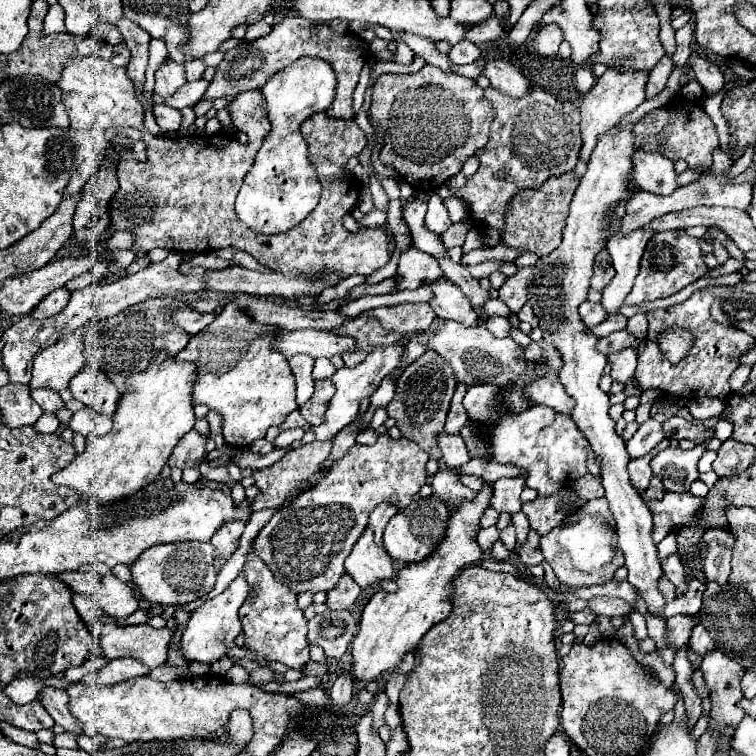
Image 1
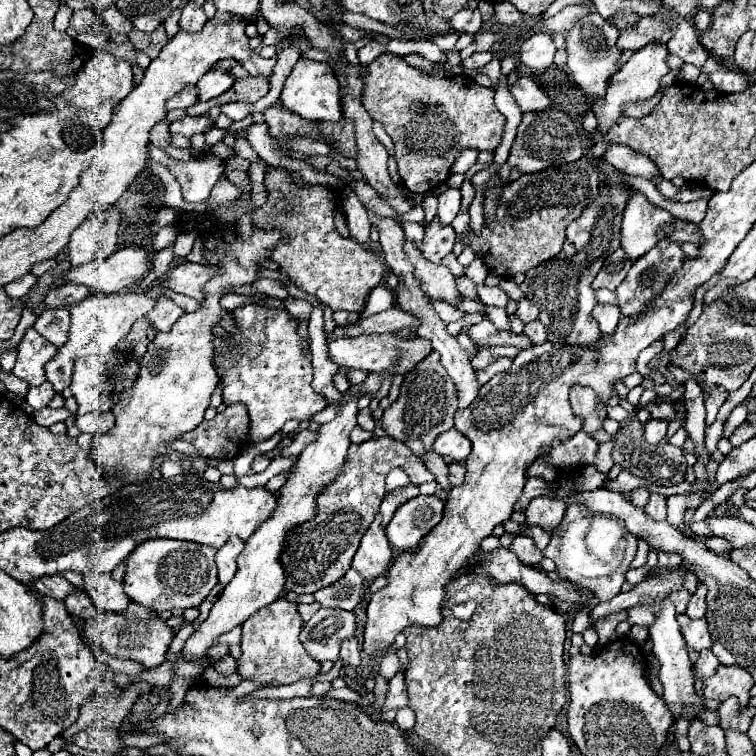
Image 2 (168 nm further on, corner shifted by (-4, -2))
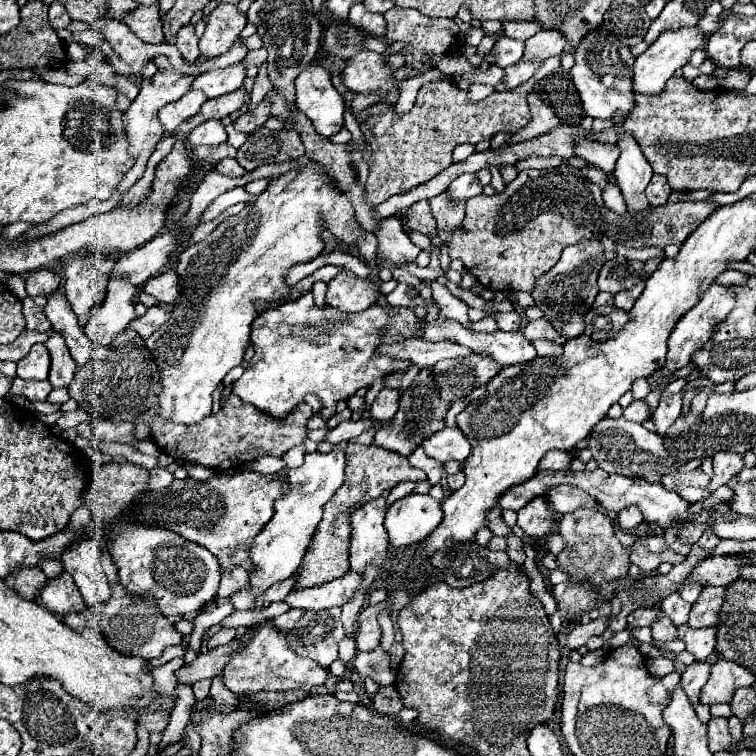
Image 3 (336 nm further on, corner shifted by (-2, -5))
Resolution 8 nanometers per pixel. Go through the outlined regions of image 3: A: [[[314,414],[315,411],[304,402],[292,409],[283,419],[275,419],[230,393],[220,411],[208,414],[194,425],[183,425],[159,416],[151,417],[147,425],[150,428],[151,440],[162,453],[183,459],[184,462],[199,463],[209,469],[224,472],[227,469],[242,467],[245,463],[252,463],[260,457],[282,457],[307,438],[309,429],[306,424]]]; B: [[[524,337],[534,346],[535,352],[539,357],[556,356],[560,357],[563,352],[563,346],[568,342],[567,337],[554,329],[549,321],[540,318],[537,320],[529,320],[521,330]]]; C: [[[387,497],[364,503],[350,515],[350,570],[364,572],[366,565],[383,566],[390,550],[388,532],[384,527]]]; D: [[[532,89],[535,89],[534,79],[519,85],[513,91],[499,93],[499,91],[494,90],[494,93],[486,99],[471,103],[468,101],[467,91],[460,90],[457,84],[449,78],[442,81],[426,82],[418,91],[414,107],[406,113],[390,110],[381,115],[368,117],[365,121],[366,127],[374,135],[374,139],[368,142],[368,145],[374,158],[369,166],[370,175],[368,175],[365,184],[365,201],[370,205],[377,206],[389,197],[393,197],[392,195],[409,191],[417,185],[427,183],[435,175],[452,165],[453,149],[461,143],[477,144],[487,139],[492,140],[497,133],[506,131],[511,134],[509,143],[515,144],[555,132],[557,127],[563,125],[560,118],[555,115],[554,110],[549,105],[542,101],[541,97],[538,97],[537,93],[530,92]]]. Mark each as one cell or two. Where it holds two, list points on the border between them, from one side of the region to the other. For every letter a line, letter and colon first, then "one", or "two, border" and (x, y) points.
A: one
B: two, border (531, 342), (534, 339), (546, 339), (559, 343), (562, 346)
C: one
D: two, border (531, 92), (526, 96), (530, 113), (529, 122), (511, 134)

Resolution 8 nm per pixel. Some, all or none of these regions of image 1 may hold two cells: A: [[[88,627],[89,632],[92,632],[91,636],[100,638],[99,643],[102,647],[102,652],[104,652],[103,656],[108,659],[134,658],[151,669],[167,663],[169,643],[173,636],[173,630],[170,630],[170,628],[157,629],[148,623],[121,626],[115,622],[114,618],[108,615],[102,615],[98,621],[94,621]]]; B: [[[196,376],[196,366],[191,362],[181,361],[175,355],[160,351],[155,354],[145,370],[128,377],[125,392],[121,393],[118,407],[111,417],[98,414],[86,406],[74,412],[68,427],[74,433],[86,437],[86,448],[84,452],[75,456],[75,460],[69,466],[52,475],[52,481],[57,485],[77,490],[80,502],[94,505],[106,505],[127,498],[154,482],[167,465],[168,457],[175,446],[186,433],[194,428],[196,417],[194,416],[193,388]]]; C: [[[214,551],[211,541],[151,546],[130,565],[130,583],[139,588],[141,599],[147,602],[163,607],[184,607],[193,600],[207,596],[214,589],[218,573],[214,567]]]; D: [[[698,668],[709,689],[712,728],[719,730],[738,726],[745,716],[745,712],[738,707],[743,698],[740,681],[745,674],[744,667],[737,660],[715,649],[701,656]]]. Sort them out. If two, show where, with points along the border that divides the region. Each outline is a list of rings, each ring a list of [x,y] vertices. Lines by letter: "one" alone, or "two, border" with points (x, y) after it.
A: one
B: two, border (111, 416), (112, 426), (106, 433), (86, 438)
C: one
D: one

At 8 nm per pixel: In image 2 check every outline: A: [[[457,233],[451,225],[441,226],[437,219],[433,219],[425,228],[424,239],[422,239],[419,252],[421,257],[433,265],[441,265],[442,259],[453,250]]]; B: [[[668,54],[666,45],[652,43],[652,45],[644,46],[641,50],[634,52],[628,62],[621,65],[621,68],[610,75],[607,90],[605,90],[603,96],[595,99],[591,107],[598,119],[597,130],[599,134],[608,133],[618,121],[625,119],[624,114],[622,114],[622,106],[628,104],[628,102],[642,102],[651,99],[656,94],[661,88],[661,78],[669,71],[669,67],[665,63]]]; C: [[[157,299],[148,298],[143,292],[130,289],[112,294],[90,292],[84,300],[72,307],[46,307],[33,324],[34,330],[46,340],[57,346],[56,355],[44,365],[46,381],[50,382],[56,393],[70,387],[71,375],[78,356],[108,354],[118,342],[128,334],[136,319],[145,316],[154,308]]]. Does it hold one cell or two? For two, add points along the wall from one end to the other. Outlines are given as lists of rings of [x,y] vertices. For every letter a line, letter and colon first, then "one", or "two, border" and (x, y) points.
A: one
B: one
C: two, border (69, 307), (68, 337), (57, 348)

